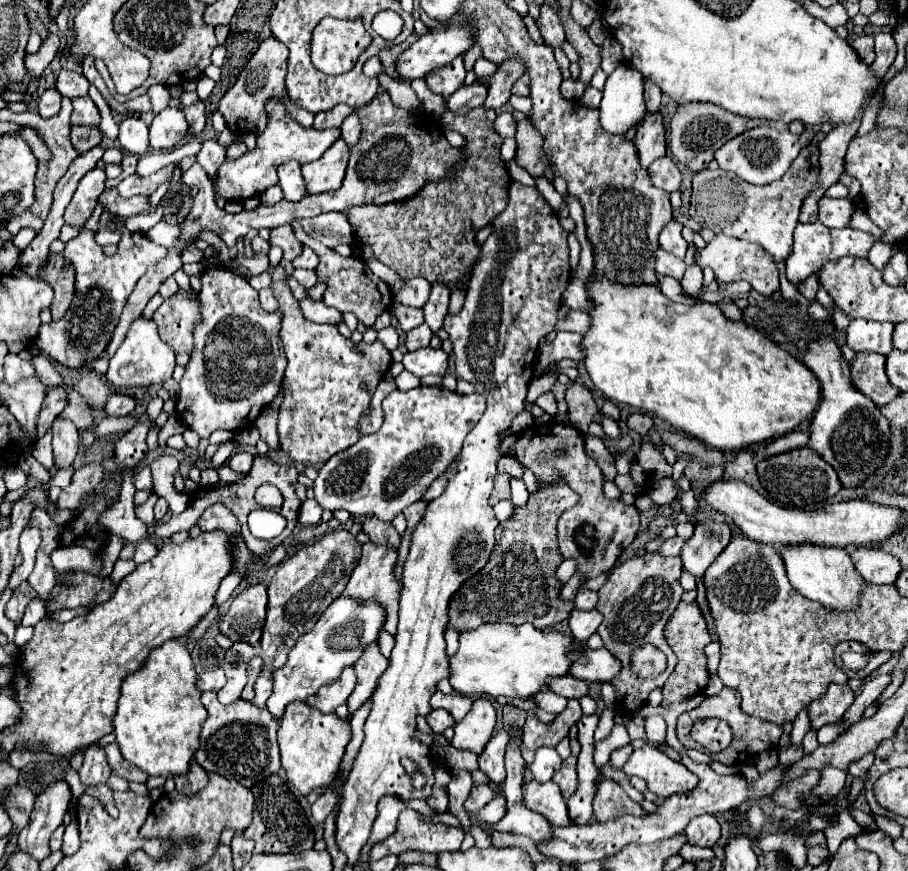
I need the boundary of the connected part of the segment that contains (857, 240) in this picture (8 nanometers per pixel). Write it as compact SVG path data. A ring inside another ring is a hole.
M821 222L798 223L795 228L795 246L793 254L787 258L787 280L797 288L807 276L817 274L827 262L835 262L843 256L867 256L869 248L875 244L875 238L871 234L843 228L843 230L831 230L825 228Z

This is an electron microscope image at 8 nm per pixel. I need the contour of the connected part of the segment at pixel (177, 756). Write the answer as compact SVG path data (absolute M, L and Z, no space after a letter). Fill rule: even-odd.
M169 640L153 648L137 672L125 676L113 716L113 732L125 760L149 776L173 778L185 774L185 768L189 768L205 718L207 712L195 686L195 668L189 650L183 642Z

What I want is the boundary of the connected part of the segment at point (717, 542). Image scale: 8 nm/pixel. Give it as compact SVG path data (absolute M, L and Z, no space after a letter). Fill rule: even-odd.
M699 522L695 524L695 534L685 542L681 550L683 568L693 576L703 576L713 560L731 542L731 528L725 522Z

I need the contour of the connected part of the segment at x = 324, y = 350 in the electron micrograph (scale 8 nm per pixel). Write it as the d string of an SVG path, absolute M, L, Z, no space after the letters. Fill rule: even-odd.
M269 266L267 272L271 274L273 296L283 312L281 340L287 354L287 370L283 378L285 400L279 408L281 450L301 464L325 464L329 456L359 440L357 422L361 414L369 410L371 396L379 380L389 370L393 358L379 340L373 344L353 344L349 338L339 334L337 326L309 322L301 314L299 302L289 290L283 266Z

